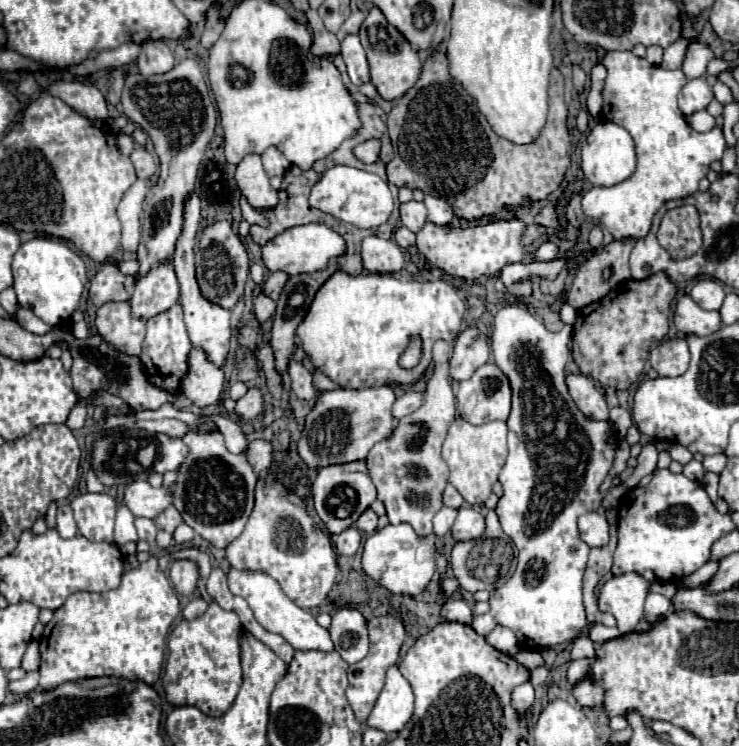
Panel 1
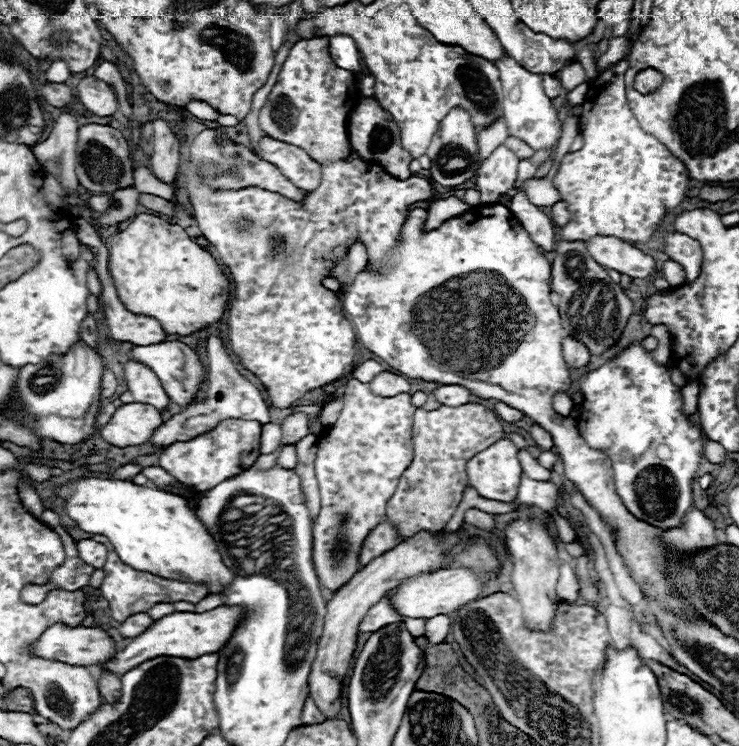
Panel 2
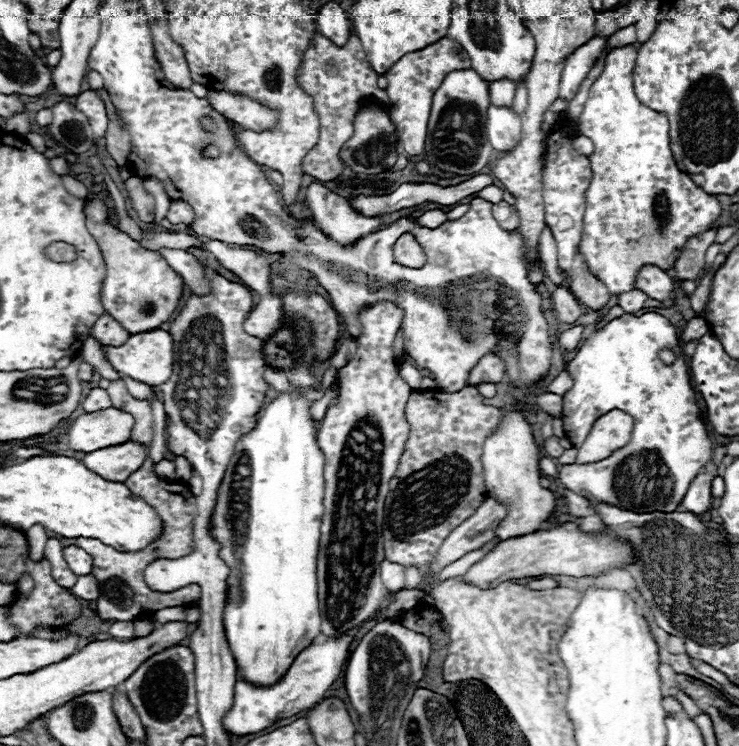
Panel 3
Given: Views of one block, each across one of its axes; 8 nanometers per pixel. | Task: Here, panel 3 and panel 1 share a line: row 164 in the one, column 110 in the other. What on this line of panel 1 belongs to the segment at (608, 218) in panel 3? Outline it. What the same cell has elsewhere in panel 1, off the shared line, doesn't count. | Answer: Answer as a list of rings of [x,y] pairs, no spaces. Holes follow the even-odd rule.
[[[148,558],[146,562],[140,562],[140,568],[130,568],[128,572],[124,572],[122,576],[122,584],[118,590],[110,590],[110,592],[102,592],[102,594],[94,594],[94,592],[78,592],[78,596],[70,596],[54,614],[54,618],[46,624],[44,634],[40,638],[40,654],[42,654],[42,662],[40,662],[40,686],[44,690],[54,690],[66,682],[78,682],[84,678],[96,678],[96,676],[114,676],[114,678],[124,678],[124,680],[142,680],[146,684],[154,684],[160,678],[162,672],[162,662],[164,662],[164,648],[166,648],[166,638],[168,638],[168,628],[172,626],[174,618],[180,614],[180,604],[178,604],[178,596],[176,590],[172,588],[172,584],[168,582],[168,578],[164,574],[144,574],[144,576],[134,576],[134,570],[138,572],[160,572],[158,568],[158,558]]]

